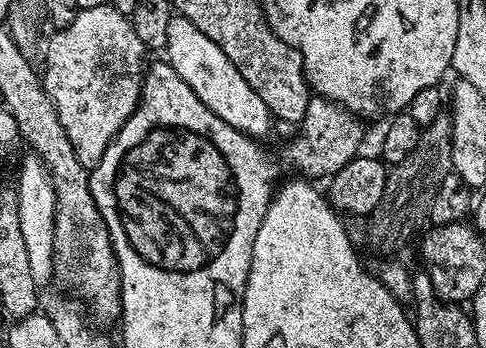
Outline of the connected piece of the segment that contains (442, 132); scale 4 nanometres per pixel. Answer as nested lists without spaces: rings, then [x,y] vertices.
[[[442,112],[432,124],[421,127],[421,131],[416,148],[412,148],[404,160],[389,167],[384,194],[375,210],[365,219],[365,237],[378,250],[394,250],[404,245],[414,233],[417,235],[427,225],[436,188],[440,188],[444,176],[452,172],[452,124],[449,113]]]

